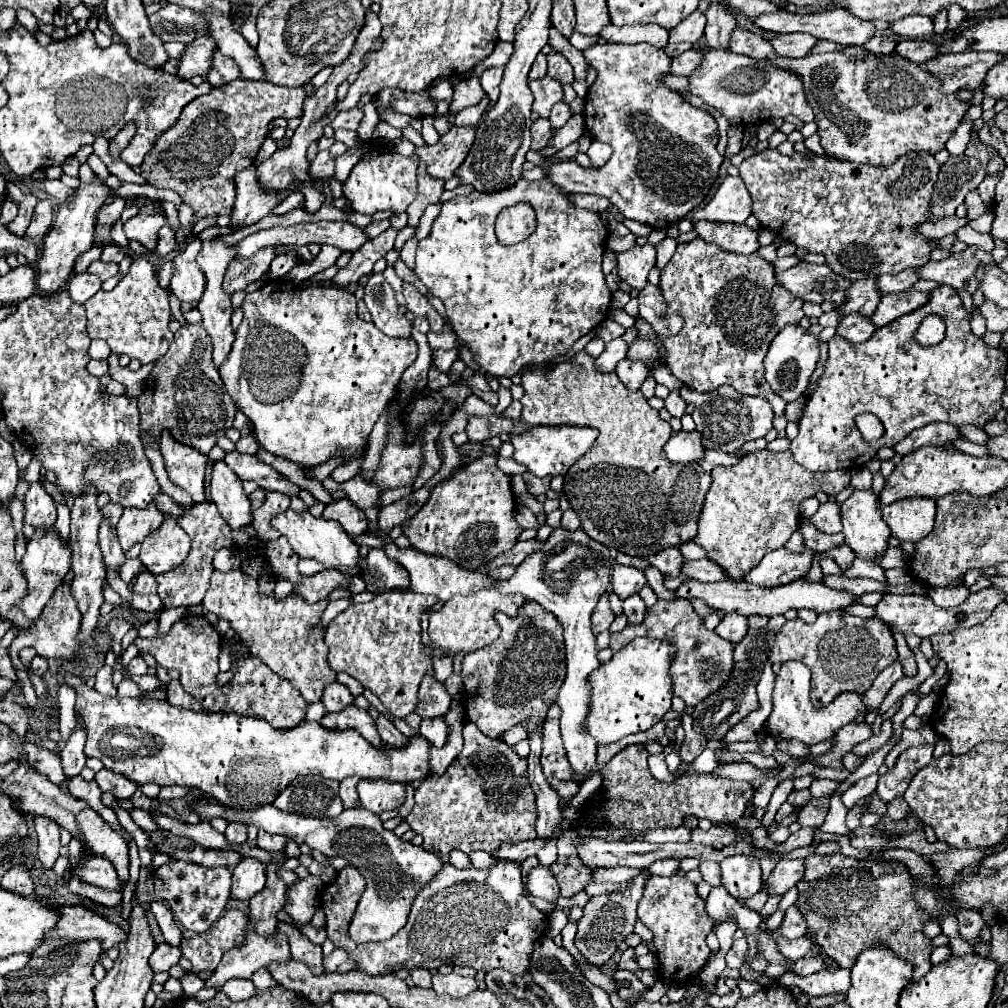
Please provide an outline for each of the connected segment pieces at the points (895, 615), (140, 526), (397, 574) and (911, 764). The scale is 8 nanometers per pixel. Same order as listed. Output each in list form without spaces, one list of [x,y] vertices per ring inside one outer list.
[[[982,589],[978,593],[972,593],[962,605],[958,607],[948,607],[948,609],[940,609],[932,603],[930,597],[922,597],[922,595],[890,595],[886,593],[880,603],[874,607],[876,617],[882,619],[884,623],[888,623],[890,627],[894,627],[896,631],[918,631],[918,633],[902,633],[902,635],[918,635],[918,637],[932,637],[936,633],[952,633],[956,629],[966,629],[972,625],[982,623],[998,603],[1002,603],[1004,593],[996,591],[996,589]]]
[[[150,503],[144,509],[136,509],[136,507],[124,509],[124,513],[116,525],[116,533],[118,533],[122,549],[128,551],[134,543],[140,543],[146,535],[156,531],[156,527],[162,523],[162,519],[164,519],[164,515],[154,503]]]
[[[370,549],[368,573],[364,575],[364,581],[366,581],[366,589],[372,593],[386,591],[386,589],[400,589],[400,587],[410,585],[408,571],[402,565],[386,559],[382,549]]]
[[[932,743],[906,749],[898,757],[896,765],[892,769],[888,769],[888,773],[878,779],[876,793],[880,795],[880,799],[882,801],[892,801],[892,799],[900,797],[906,791],[910,779],[916,775],[916,771],[922,769],[926,763],[930,763],[932,753],[934,753]]]

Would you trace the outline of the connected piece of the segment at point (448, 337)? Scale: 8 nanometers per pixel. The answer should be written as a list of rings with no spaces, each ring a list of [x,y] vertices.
[[[444,329],[442,333],[432,333],[432,331],[428,331],[428,345],[430,345],[430,349],[434,351],[434,349],[454,349],[454,347],[464,345],[464,343],[456,339],[454,331]]]

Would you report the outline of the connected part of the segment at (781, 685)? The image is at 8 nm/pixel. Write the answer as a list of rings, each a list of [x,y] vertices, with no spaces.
[[[786,661],[774,683],[774,709],[768,715],[764,727],[776,741],[798,739],[806,743],[818,743],[822,739],[832,739],[840,727],[852,723],[860,713],[866,711],[862,693],[846,691],[840,693],[828,707],[814,709],[808,697],[810,691],[810,669],[798,661]]]

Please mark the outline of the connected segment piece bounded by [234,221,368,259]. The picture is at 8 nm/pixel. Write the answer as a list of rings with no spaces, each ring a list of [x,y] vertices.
[[[320,221],[320,223],[302,223],[302,225],[294,225],[294,227],[272,227],[272,229],[264,229],[264,231],[256,231],[248,237],[244,237],[242,241],[238,241],[236,247],[236,257],[234,259],[248,259],[252,257],[256,251],[260,251],[262,247],[274,247],[274,245],[308,245],[308,243],[326,243],[326,245],[334,245],[342,251],[356,251],[356,247],[362,247],[362,243],[368,237],[364,235],[362,229],[358,229],[356,225],[348,223],[348,221]]]

